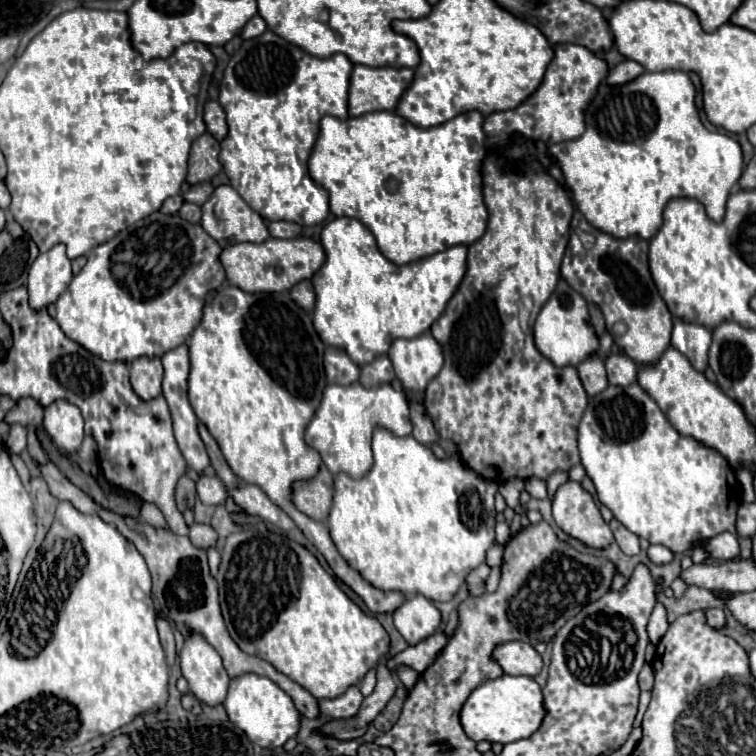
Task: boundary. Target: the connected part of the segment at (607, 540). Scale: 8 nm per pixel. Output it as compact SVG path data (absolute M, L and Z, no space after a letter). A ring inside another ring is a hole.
M564 483L552 501L556 525L570 537L592 549L606 549L614 543L608 523L602 519L590 493L580 483Z

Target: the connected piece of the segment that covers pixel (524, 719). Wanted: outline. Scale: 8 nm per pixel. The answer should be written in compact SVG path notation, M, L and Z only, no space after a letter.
M502 675L498 679L486 681L478 685L466 699L460 711L460 723L466 735L474 741L490 741L490 743L512 743L524 737L530 737L544 719L542 707L542 689L532 677L514 677Z

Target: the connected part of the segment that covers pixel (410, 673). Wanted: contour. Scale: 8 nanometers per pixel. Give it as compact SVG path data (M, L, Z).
M398 665L398 667L396 667L396 675L398 675L398 679L406 685L408 691L410 691L410 687L414 687L414 683L418 681L418 671L414 671L414 669L408 667L408 665Z

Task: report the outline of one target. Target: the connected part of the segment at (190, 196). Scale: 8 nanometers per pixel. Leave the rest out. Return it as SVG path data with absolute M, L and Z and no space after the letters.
M198 183L198 185L190 185L190 189L186 193L182 193L182 197L184 197L184 201L202 205L212 195L212 191L214 191L214 187L210 183Z

